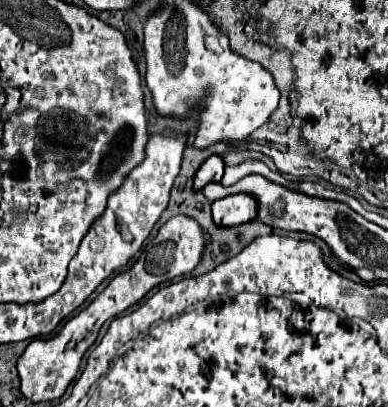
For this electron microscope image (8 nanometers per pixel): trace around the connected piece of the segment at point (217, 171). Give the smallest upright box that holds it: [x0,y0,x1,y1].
[194,156,224,190]

